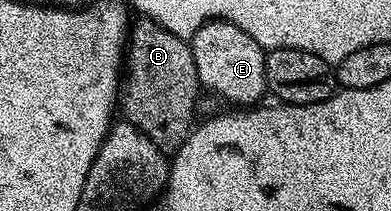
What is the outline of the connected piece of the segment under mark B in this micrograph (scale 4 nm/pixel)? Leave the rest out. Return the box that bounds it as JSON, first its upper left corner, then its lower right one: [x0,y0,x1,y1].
[121,17,201,154]

